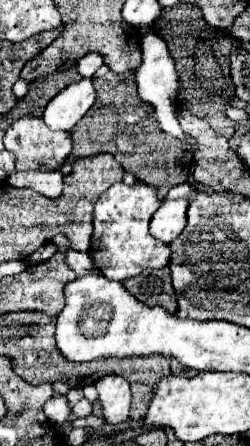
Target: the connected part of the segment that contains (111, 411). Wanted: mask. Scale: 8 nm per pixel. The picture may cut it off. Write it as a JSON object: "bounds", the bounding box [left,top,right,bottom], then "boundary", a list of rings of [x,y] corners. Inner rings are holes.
{"bounds":[95,376,131,424],"boundary":[[[103,376],[95,382],[99,402],[103,406],[103,420],[107,424],[121,424],[129,418],[131,390],[129,382],[121,376]]]}

